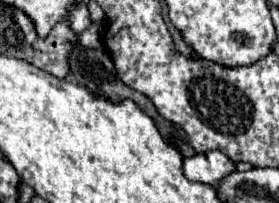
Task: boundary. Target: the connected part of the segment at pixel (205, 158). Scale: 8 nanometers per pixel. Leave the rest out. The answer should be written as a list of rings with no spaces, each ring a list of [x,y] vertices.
[[[220,152],[196,154],[192,158],[184,158],[184,176],[192,182],[202,184],[220,184],[226,176],[236,172],[236,162]]]

